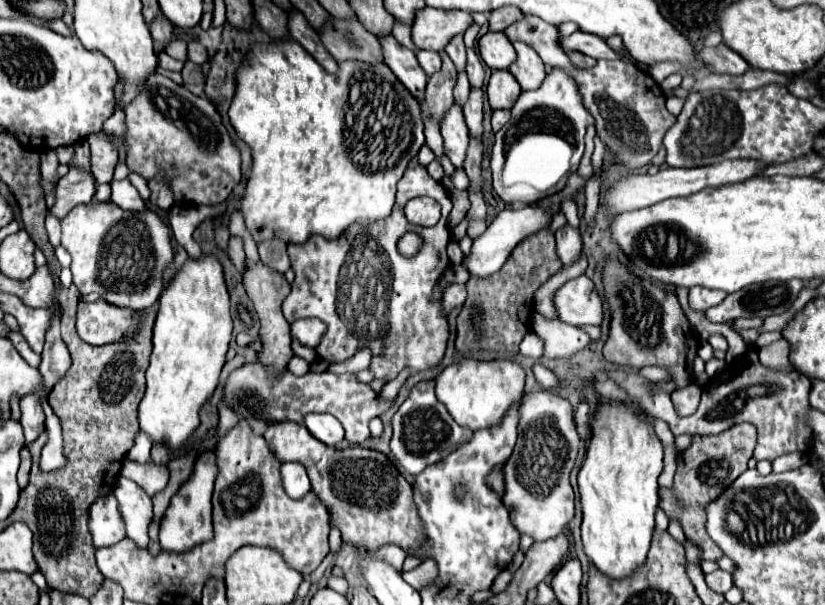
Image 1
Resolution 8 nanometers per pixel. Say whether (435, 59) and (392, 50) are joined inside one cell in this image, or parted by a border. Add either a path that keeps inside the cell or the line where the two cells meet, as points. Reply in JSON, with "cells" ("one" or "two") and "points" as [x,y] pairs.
{"cells":"two","points":[[416,51],[417,60],[419,61],[421,68],[423,68],[425,74],[427,74],[428,77]]}

